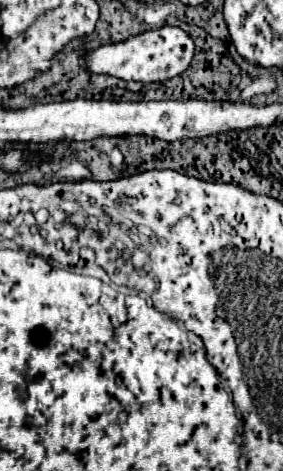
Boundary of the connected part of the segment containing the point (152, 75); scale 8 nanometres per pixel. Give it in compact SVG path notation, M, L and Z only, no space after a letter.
M164 25L160 29L144 31L136 37L130 37L122 43L102 45L90 51L86 67L94 73L108 73L124 81L166 81L182 75L194 57L194 41L180 27Z

